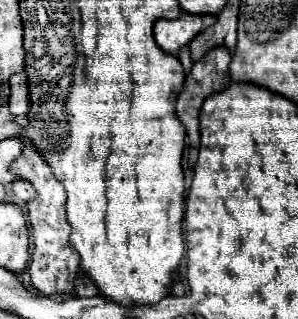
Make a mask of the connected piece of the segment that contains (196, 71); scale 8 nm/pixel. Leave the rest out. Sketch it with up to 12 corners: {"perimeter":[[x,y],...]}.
{"perimeter":[[212,49],[194,63],[176,111],[194,169],[200,149],[198,115],[212,93],[228,89],[230,53]]}

